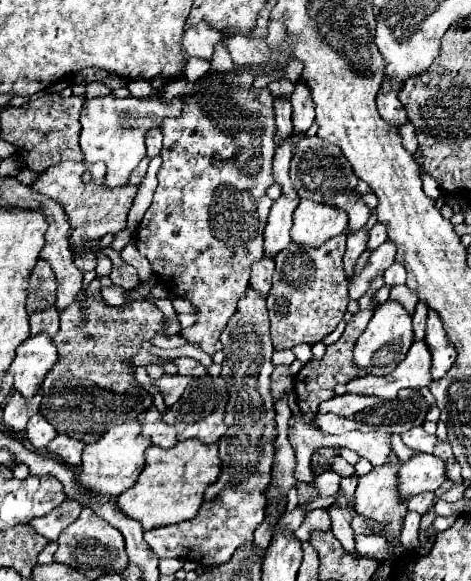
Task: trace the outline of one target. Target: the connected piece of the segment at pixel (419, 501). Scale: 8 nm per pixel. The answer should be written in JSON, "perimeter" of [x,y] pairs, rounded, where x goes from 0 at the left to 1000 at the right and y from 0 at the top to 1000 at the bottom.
{"perimeter":[[[900,847],[900,850],[887,850],[887,854],[875,854],[866,861],[866,878],[879,878],[887,885],[904,885],[921,874],[921,850],[917,847]]]}

